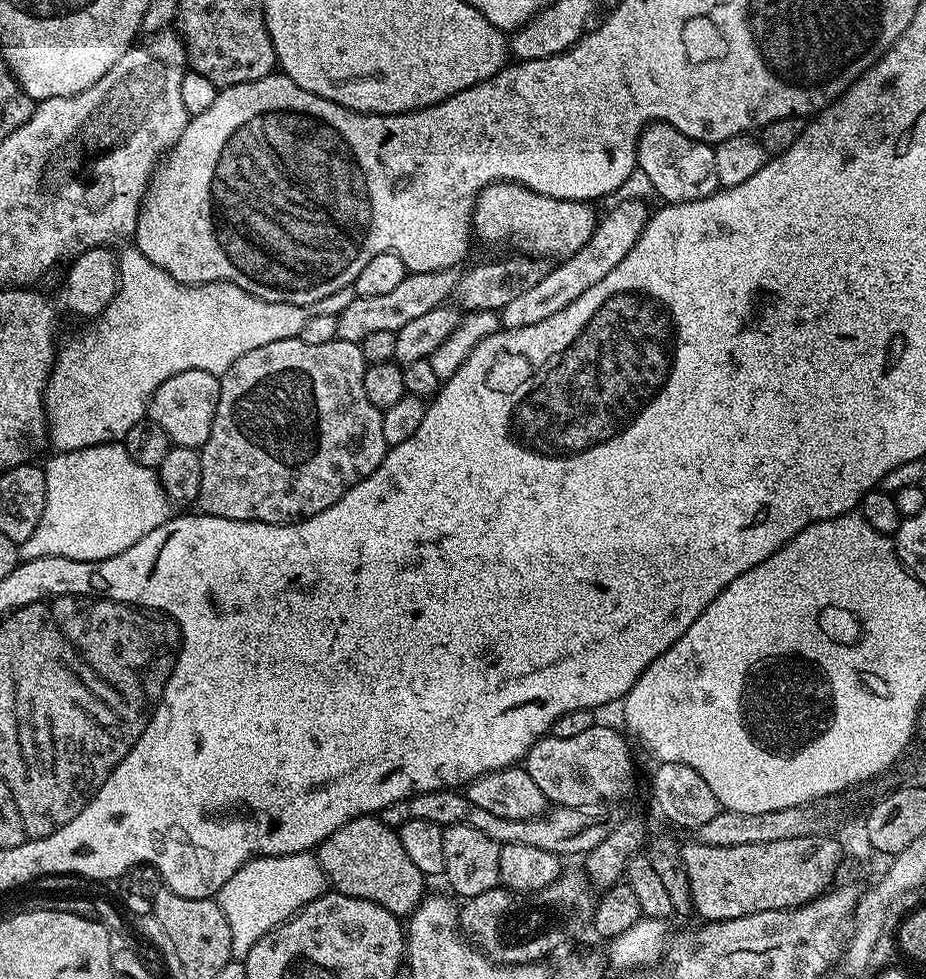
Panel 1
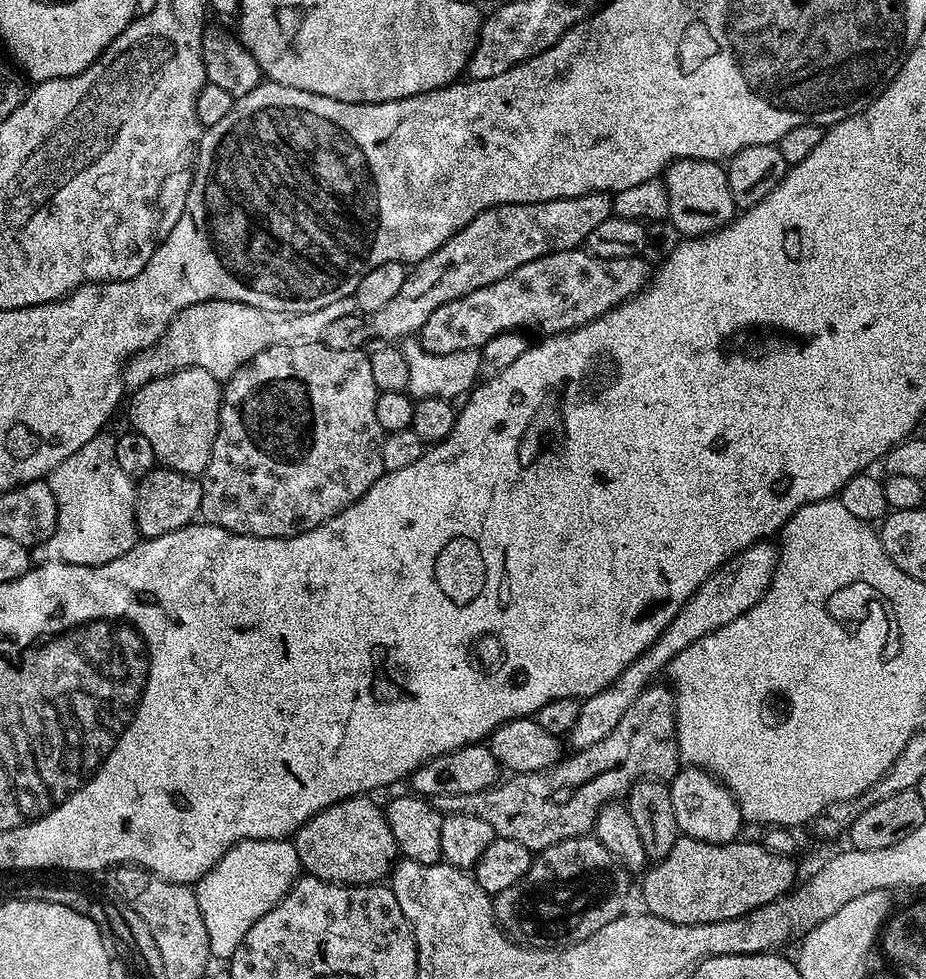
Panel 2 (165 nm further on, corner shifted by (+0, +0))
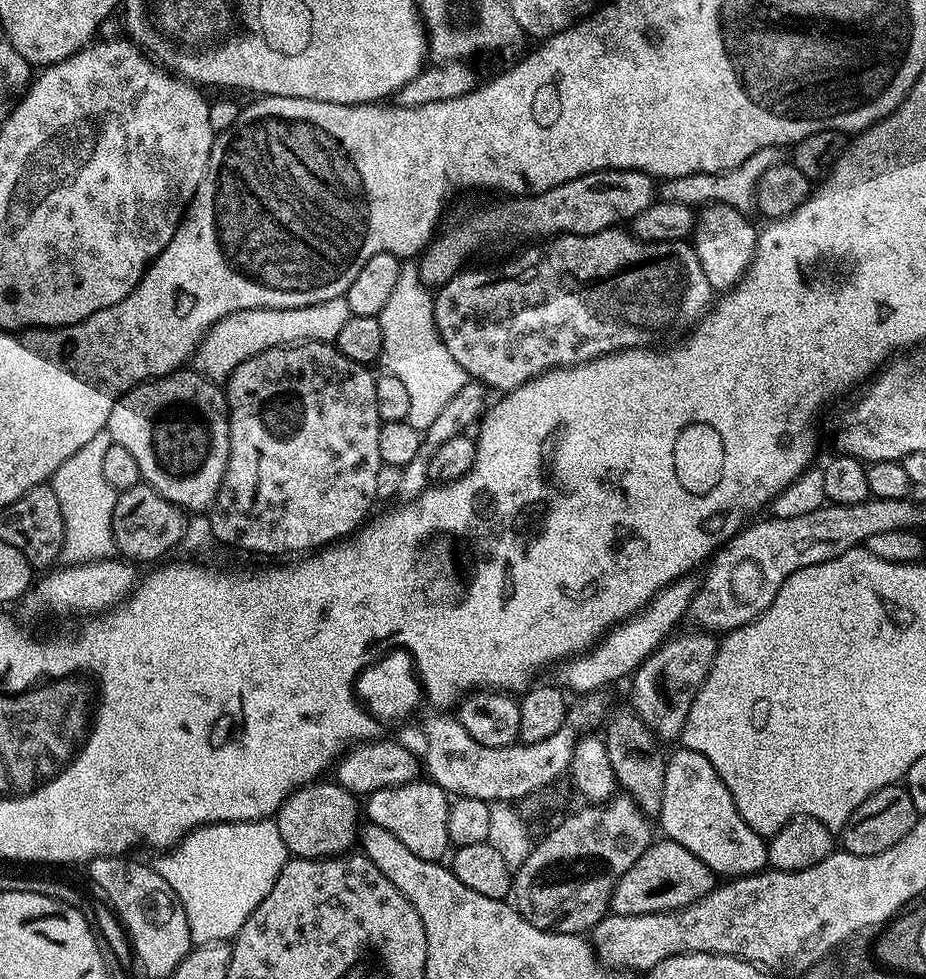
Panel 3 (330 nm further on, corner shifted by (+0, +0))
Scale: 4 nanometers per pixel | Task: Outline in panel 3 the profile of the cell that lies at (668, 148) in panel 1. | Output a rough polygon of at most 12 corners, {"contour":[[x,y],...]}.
{"contour":[[729,204],[699,209],[692,245],[713,291],[735,287],[759,233]]}

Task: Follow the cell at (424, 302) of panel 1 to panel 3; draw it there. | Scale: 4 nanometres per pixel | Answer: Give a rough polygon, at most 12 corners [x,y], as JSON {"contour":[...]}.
{"contour":[[602,170],[492,204],[419,257],[441,288],[487,240],[585,236],[658,200],[644,172]]}

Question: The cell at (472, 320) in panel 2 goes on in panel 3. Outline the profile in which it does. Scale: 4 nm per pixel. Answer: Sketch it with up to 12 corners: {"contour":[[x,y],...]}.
{"contour":[[561,234],[434,292],[465,377],[660,346],[714,303],[688,240]]}

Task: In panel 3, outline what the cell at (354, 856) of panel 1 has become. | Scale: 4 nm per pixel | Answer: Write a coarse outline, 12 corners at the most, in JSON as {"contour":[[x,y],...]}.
{"contour":[[335,782],[296,789],[274,817],[289,853],[343,856],[362,827]]}

